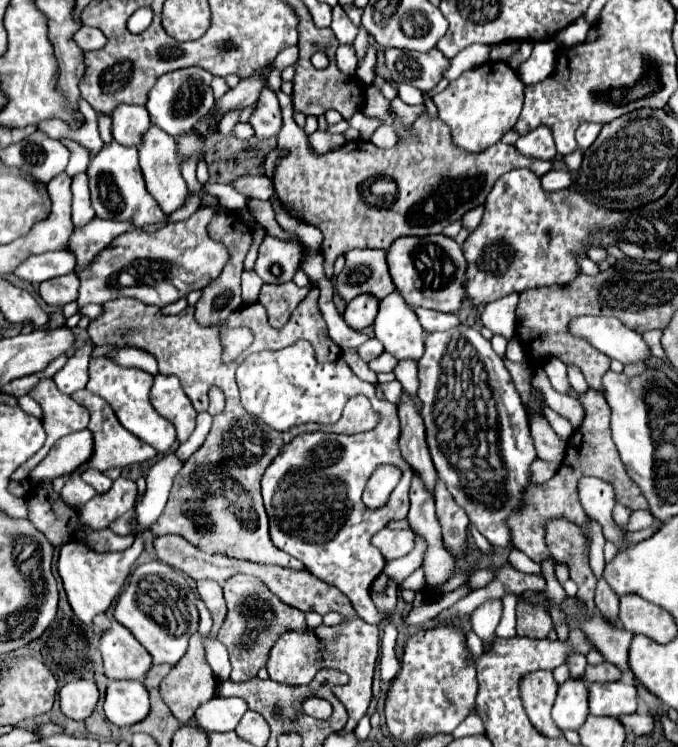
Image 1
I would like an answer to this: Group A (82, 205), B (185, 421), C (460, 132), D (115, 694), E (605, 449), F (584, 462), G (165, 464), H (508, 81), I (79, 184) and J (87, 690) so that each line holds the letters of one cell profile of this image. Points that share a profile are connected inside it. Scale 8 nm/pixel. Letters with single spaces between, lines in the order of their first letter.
A I
B
C H
D
E F
G
J

